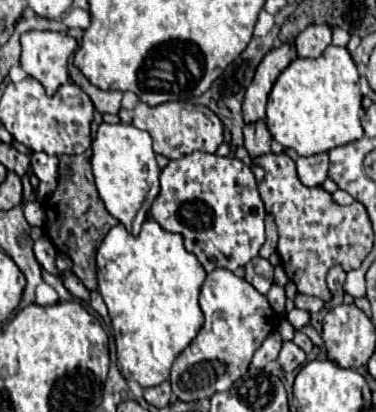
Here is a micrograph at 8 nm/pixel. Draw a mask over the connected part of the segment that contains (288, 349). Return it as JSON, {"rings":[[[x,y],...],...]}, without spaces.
{"rings":[[[286,341],[278,355],[278,363],[284,371],[296,371],[298,367],[302,367],[306,363],[306,353],[292,341]]]}

